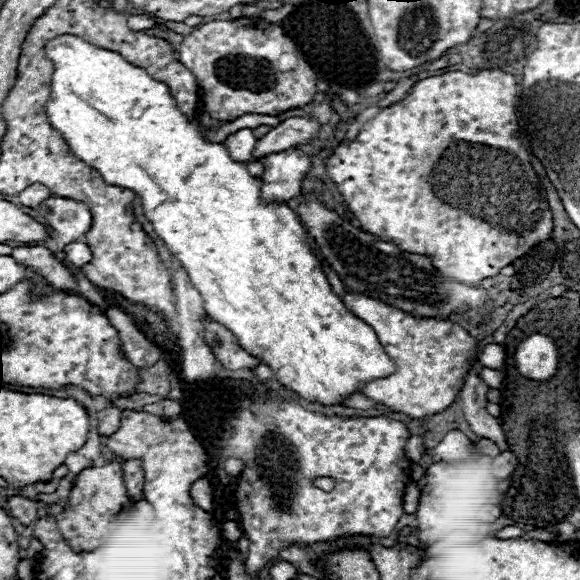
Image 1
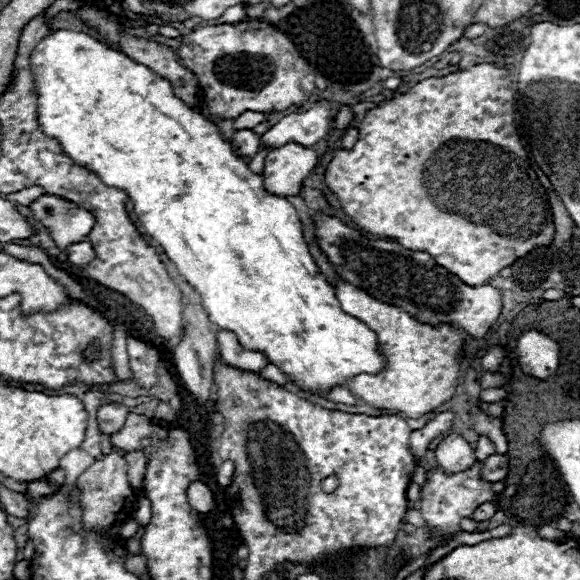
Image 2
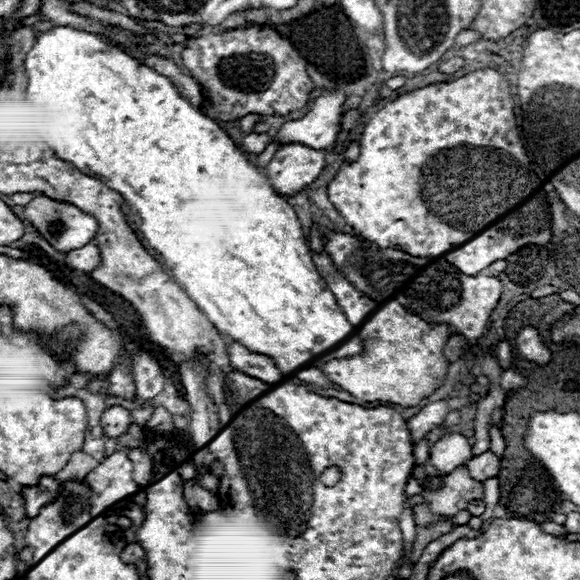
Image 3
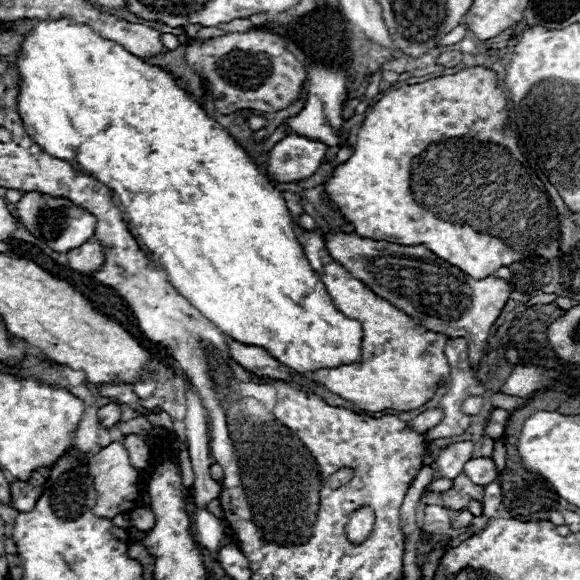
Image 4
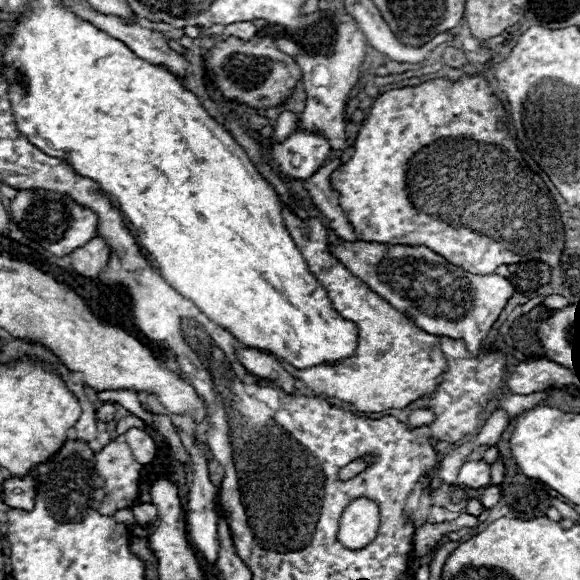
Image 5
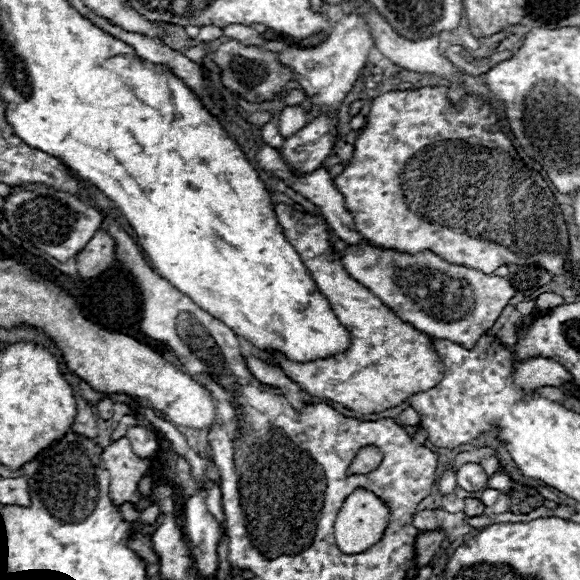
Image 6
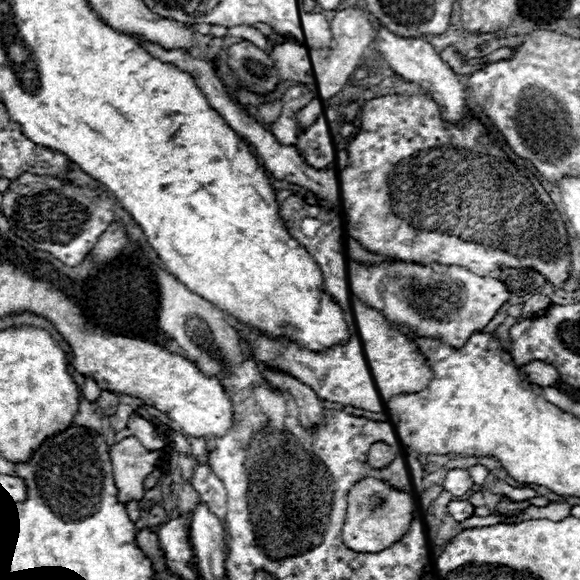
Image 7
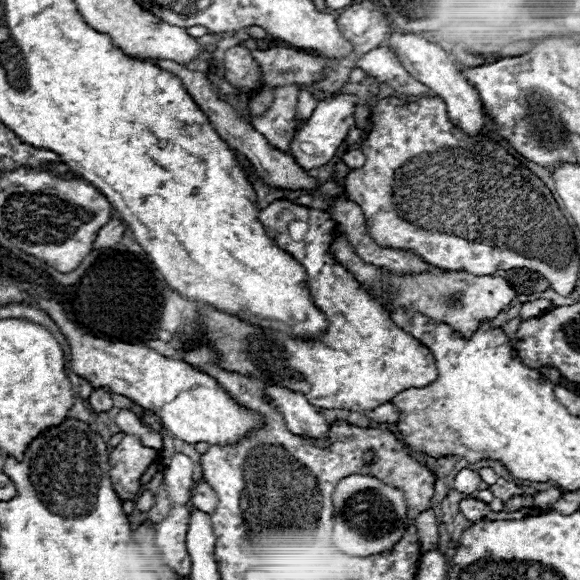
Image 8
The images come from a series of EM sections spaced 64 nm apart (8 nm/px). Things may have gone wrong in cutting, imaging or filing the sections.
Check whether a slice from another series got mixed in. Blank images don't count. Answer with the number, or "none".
none

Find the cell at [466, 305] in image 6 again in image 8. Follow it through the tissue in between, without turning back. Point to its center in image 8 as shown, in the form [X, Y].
[465, 302]

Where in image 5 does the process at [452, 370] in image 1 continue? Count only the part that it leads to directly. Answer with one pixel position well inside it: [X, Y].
[397, 363]

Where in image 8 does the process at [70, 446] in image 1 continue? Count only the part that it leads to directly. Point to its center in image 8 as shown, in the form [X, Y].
[9, 379]

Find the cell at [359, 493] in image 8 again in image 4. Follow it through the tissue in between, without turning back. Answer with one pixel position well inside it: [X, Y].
[359, 527]

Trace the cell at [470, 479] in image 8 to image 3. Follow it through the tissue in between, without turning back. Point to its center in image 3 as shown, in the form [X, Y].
[488, 466]

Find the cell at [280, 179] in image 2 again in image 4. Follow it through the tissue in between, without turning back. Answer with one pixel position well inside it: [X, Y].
[296, 158]

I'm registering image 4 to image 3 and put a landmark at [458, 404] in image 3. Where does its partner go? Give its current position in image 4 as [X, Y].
[462, 410]

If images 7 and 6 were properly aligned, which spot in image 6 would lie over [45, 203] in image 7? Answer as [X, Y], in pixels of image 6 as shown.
[39, 205]

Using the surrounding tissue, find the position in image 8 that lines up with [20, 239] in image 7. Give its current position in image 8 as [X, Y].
[15, 240]

